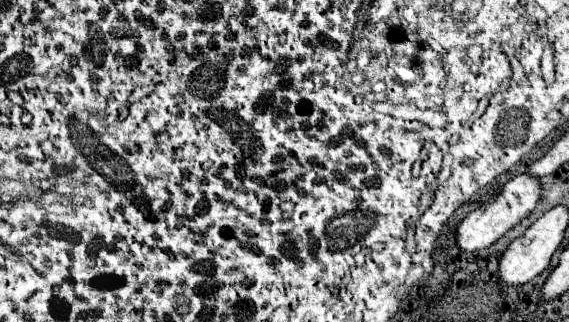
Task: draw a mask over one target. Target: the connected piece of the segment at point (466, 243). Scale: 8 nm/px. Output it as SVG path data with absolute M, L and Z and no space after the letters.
M520 174L514 176L512 180L508 180L504 184L504 188L500 190L500 194L488 202L484 202L478 210L470 212L462 224L456 230L456 240L458 246L464 252L476 252L482 248L490 248L494 242L498 242L508 230L512 230L514 226L518 226L526 216L530 216L536 208L536 204L542 198L542 184L540 178L532 176L532 174Z

